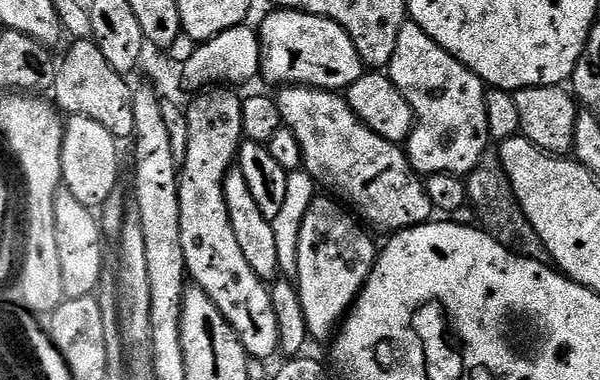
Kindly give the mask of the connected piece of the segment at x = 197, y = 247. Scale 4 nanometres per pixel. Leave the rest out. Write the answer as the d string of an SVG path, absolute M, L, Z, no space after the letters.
M215 85L196 94L199 96L191 104L186 104L189 145L179 169L181 253L185 253L190 282L203 290L213 305L217 305L221 317L225 317L239 334L248 356L252 360L271 359L280 354L277 313L273 313L268 284L249 269L249 261L245 261L237 245L237 236L229 221L229 209L225 205L223 182L244 142L241 125L243 99L235 91L238 90L227 85Z

